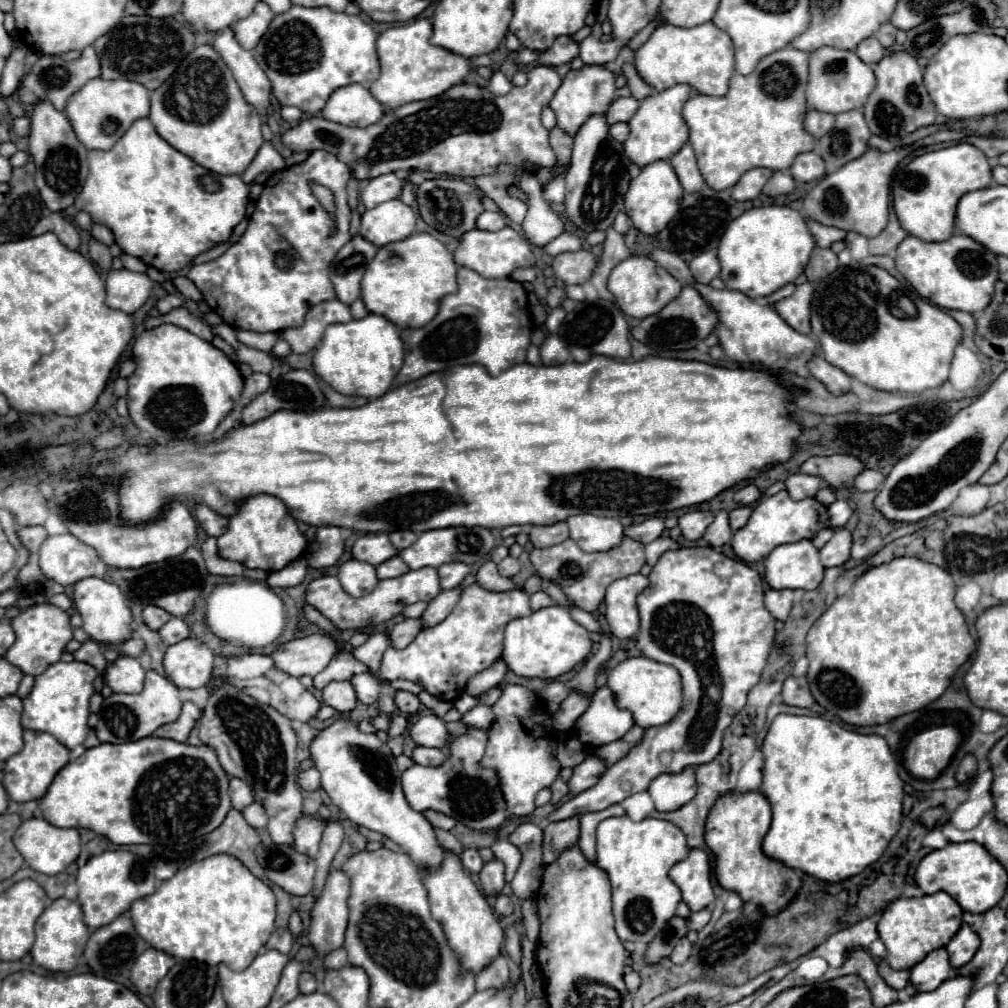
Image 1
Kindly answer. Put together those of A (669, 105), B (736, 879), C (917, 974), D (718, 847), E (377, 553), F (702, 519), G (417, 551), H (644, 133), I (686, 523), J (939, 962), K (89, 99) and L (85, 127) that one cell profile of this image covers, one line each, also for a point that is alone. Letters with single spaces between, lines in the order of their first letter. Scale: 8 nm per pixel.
A H
B D
C J
E
F I
G
K L

